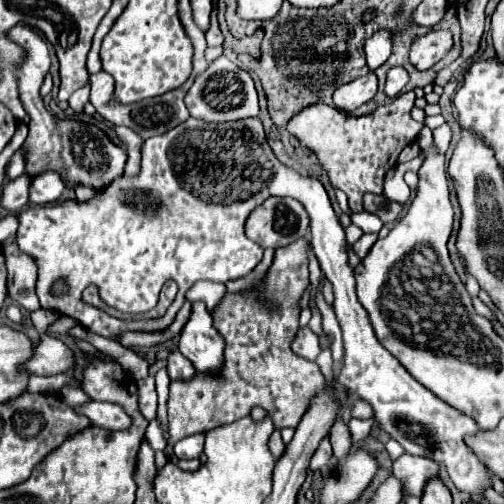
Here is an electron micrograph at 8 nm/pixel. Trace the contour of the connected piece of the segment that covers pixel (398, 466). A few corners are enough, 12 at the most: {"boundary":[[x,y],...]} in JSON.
{"boundary":[[403,454],[393,476],[403,494],[421,498],[439,466],[429,458]]}

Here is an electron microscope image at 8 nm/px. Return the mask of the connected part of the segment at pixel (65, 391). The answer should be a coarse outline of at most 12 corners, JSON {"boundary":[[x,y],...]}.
{"boundary":[[61,388],[61,398],[71,408],[89,402],[79,388]]}

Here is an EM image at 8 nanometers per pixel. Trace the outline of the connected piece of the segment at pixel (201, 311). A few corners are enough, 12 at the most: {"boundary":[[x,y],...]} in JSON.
{"boundary":[[203,302],[181,330],[179,352],[219,374],[223,336]]}

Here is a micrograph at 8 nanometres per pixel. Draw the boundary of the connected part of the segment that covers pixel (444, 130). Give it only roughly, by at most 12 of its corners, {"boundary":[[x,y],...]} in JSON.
{"boundary":[[449,125],[434,129],[433,138],[439,152],[447,151],[452,138]]}

